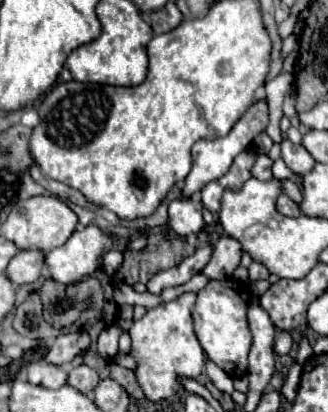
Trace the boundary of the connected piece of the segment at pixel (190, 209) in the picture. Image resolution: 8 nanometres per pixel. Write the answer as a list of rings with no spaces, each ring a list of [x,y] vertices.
[[[175,199],[169,203],[169,227],[181,235],[197,235],[203,231],[205,221],[201,215],[201,203],[195,203],[193,199]]]

